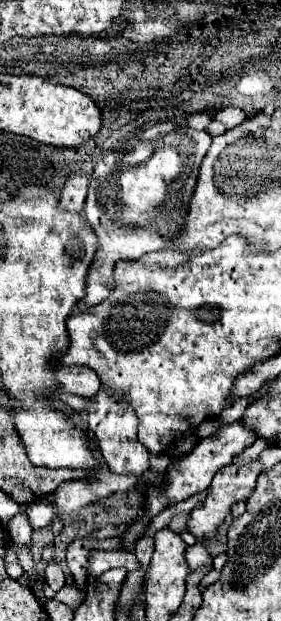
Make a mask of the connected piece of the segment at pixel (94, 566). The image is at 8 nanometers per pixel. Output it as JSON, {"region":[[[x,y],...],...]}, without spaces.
{"region":[[[91,550],[87,570],[91,576],[101,576],[111,568],[125,568],[125,570],[139,570],[141,564],[131,550]]]}

